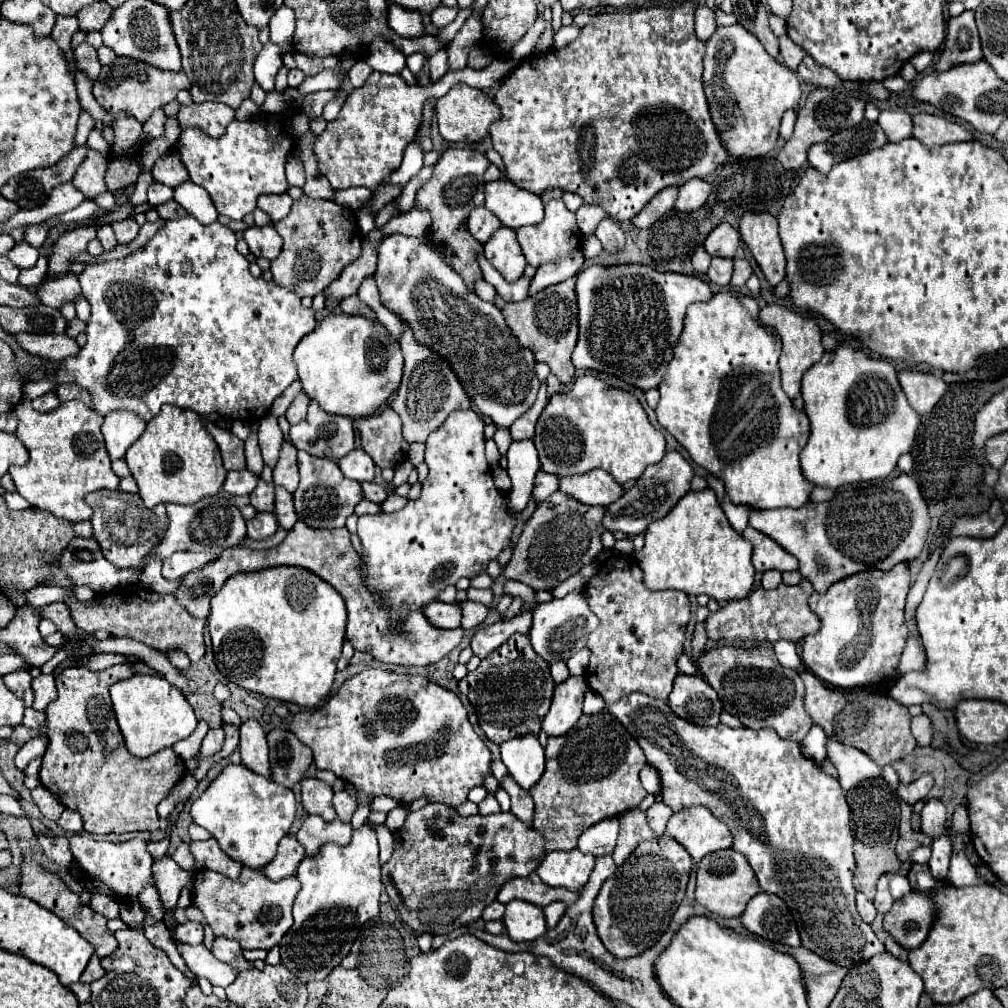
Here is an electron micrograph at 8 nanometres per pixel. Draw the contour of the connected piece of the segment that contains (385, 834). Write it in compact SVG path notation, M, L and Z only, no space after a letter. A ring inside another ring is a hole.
M384 823L376 827L376 835L378 835L378 843L380 843L380 863L386 863L394 849L394 837Z

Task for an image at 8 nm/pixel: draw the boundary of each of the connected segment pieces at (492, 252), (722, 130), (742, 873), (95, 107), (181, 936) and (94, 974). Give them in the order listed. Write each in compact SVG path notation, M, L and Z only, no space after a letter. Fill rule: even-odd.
M500 227L484 243L484 257L506 281L520 279L526 267L526 259L522 257L522 247L518 245L516 233L508 227Z
M738 23L732 27L718 27L708 39L704 91L712 121L730 157L762 157L770 153L778 139L782 115L788 109L796 109L802 95L794 71L770 57L766 49L762 49L762 43Z
M726 849L720 853L710 853L698 863L696 871L696 901L704 905L708 911L720 915L720 917L740 917L746 903L760 893L758 881L754 877L754 871L750 869L744 855L740 855L734 849Z
M80 71L76 73L76 89L78 89L80 105L82 105L96 121L102 121L102 123L104 123L104 109L94 101L92 85L90 85L90 81L88 81Z
M188 921L184 925L176 925L172 931L172 939L186 945L198 945L202 943L202 925Z
M92 955L88 967L84 969L84 973L82 973L82 977L80 977L80 981L82 981L82 983L92 983L92 981L104 977L104 973L106 973L106 971L100 967L100 959L98 959L96 955Z

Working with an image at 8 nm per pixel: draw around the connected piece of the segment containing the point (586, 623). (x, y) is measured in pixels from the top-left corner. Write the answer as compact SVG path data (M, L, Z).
M570 593L562 599L552 599L548 603L540 603L540 607L534 611L534 623L530 629L530 641L534 651L550 661L568 661L576 651L580 651L586 645L586 637L598 627L598 617L588 609L588 601L582 593Z

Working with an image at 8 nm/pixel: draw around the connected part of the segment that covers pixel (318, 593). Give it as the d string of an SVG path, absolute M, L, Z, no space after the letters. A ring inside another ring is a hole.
M304 567L236 573L214 595L208 615L216 667L228 681L302 707L314 707L330 693L344 629L344 599L330 583Z

